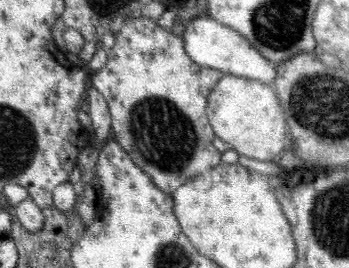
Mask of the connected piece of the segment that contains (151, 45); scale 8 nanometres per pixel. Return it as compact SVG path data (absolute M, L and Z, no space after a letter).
M140 16L138 18L127 18L125 24L121 30L114 35L115 42L111 48L106 50L108 57L108 62L102 69L96 70L95 72L90 73L90 84L96 88L106 99L108 104L108 109L110 110L110 116L112 116L112 129L111 133L116 142L120 143L120 147L124 148L124 151L136 165L140 166L144 172L150 175L150 179L162 192L170 194L173 191L176 191L180 185L184 185L187 182L188 175L196 175L196 173L203 173L211 167L216 167L220 165L221 153L214 147L212 141L214 141L215 133L208 121L207 116L207 99L210 95L210 91L220 78L223 76L223 73L220 70L214 70L211 68L201 67L197 65L191 58L188 56L187 51L184 47L183 39L180 36L176 36L170 31L170 26L168 23L165 23L163 20L156 21L153 18L148 18L147 16Z

